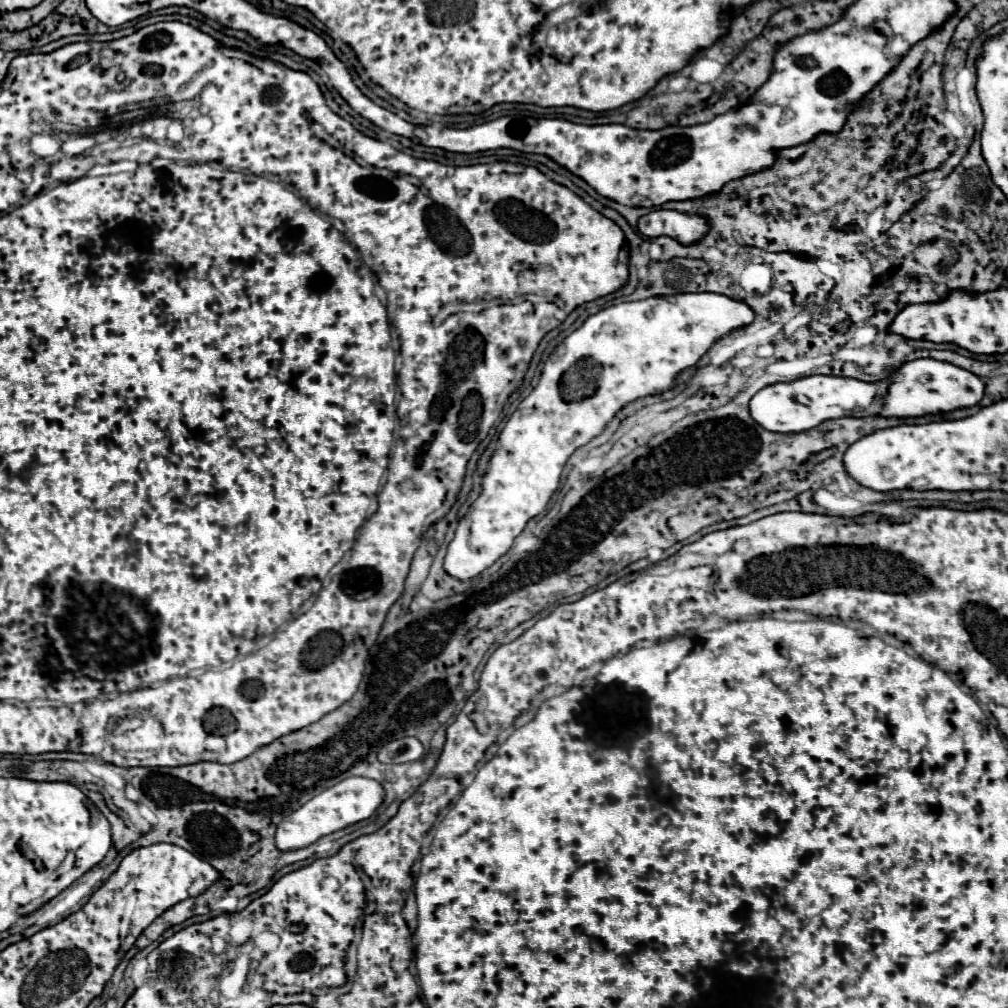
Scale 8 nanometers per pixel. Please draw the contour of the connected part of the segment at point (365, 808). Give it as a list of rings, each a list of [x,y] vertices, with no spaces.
[[[347,777],[347,779],[339,781],[337,785],[333,785],[331,789],[325,789],[323,793],[319,793],[317,797],[307,801],[303,807],[293,811],[291,815],[287,815],[279,823],[277,833],[275,833],[277,847],[281,851],[301,849],[301,847],[315,843],[323,835],[339,831],[339,829],[353,825],[357,821],[369,819],[379,809],[379,805],[383,803],[383,797],[385,797],[385,789],[381,783],[367,779],[367,777]]]

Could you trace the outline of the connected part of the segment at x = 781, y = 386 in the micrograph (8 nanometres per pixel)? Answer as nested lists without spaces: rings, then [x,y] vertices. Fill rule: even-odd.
[[[917,359],[901,365],[887,379],[863,383],[847,377],[813,375],[789,383],[775,383],[753,395],[749,411],[755,423],[775,433],[803,433],[827,419],[841,417],[925,417],[973,407],[983,397],[983,381],[967,369],[935,359]]]

